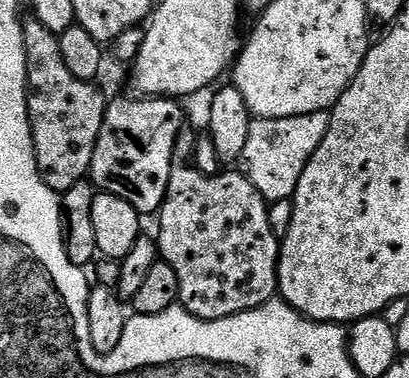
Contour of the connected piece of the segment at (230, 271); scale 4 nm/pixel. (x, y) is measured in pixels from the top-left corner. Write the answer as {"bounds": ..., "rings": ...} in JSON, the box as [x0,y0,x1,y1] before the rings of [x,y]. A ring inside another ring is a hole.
{"bounds":[157,165,281,319],"rings":[[[193,165],[183,172],[172,166],[167,196],[157,212],[157,246],[162,262],[177,273],[178,306],[199,319],[224,319],[276,298],[281,240],[269,229],[268,206],[238,170],[206,175]]]}

